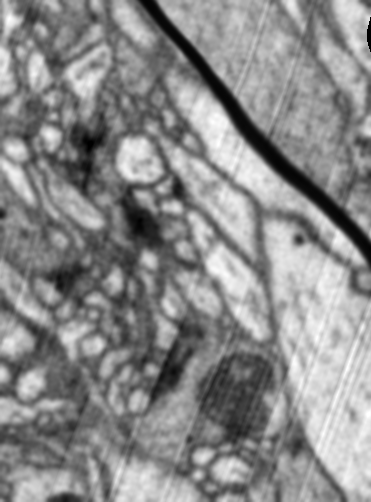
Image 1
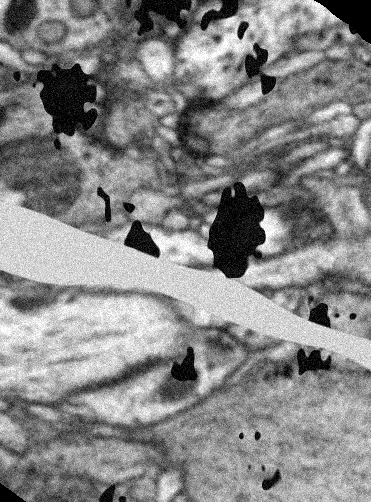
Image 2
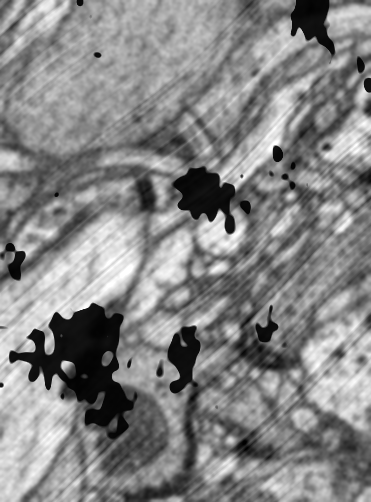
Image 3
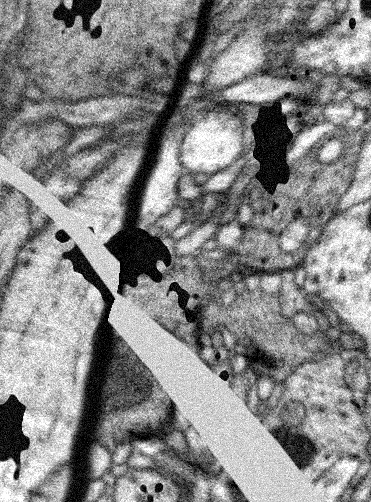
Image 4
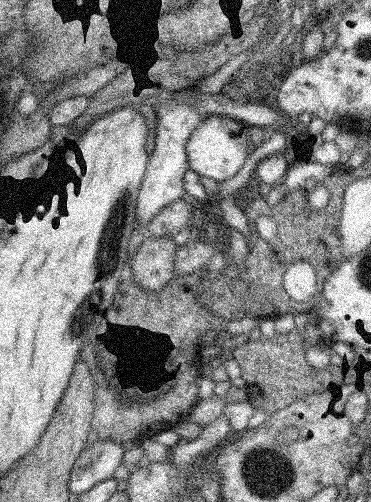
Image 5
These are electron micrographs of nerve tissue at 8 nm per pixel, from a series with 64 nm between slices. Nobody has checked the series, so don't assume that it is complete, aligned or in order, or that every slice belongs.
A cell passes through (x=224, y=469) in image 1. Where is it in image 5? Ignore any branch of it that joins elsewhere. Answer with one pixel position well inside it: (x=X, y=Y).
(x=97, y=463)

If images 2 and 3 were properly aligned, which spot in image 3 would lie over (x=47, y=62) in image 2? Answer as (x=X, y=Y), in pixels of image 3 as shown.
(x=233, y=492)

